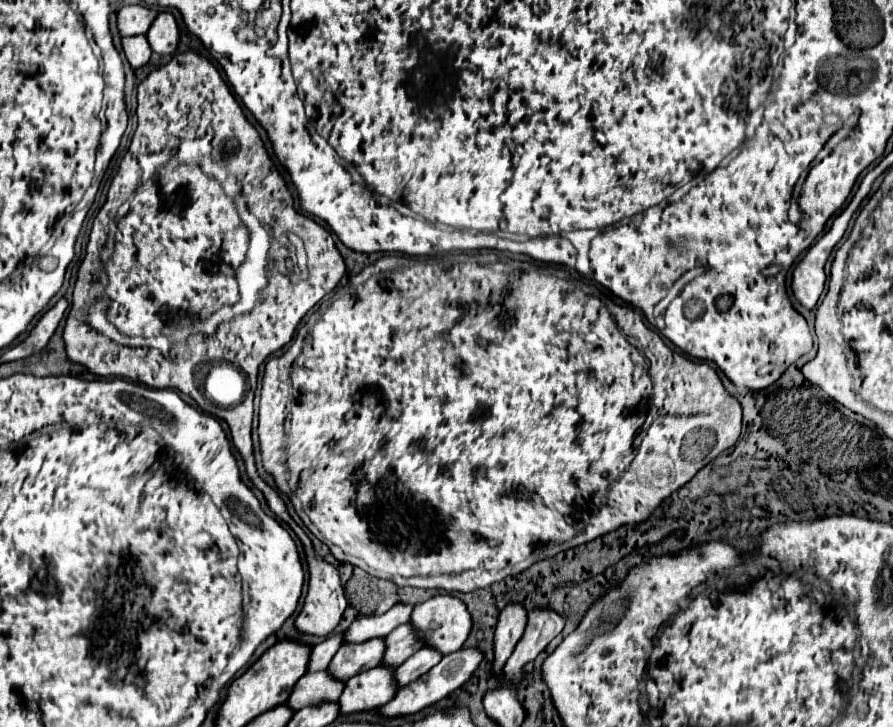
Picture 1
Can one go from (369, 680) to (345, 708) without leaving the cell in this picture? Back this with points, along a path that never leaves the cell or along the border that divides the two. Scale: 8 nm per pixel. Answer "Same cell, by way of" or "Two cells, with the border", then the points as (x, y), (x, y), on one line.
Same cell, by way of (362, 693)

